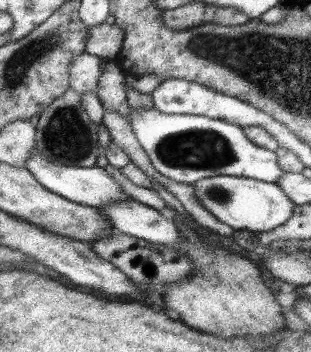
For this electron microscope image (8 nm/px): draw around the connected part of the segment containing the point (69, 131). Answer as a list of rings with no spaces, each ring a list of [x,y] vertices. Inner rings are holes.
[[[68,88],[38,114],[34,149],[55,163],[76,164],[81,167],[96,166],[95,160],[104,155],[104,148],[98,145],[96,127],[83,110],[80,94]]]

